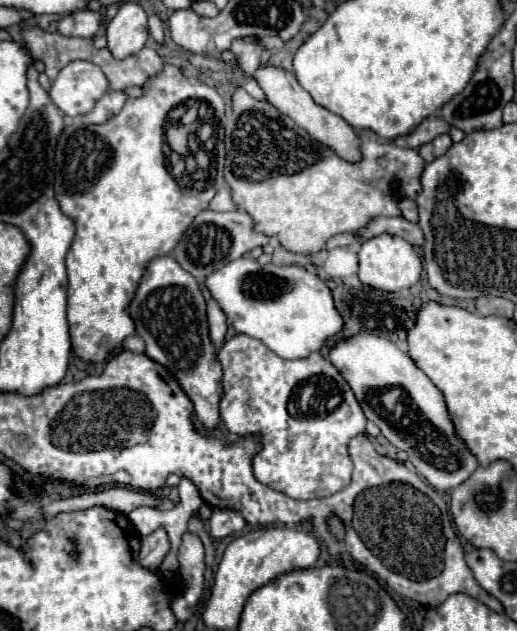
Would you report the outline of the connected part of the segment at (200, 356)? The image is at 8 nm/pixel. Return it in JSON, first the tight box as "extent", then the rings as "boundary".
{"extent":[130,256,222,428],"boundary":[[[172,256],[154,258],[136,290],[130,304],[130,316],[136,322],[138,336],[146,342],[146,356],[166,366],[194,402],[196,416],[204,428],[216,428],[220,422],[220,398],[222,398],[222,366],[216,360],[216,348],[210,342],[206,322],[206,302],[198,288],[196,278],[178,266]]]}

